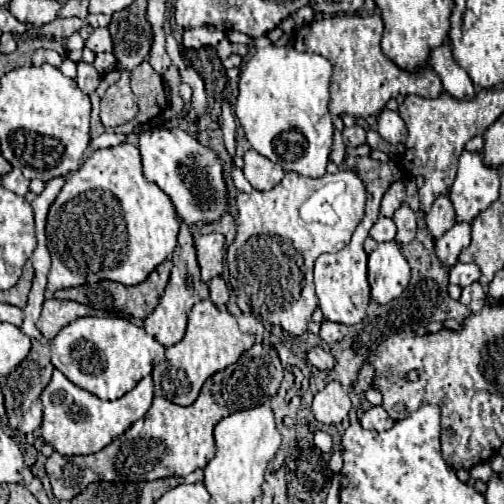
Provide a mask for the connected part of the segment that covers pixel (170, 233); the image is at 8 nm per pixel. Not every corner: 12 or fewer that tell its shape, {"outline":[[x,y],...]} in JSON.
{"outline":[[135,145],[97,149],[49,209],[47,289],[139,285],[177,211]]}

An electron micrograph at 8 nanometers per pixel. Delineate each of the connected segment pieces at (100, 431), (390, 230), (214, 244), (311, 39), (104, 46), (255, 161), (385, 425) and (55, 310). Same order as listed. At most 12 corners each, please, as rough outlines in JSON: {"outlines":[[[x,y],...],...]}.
{"outlines":[[[61,371],[41,393],[41,435],[61,455],[113,443],[153,403],[143,377],[117,401]],[[379,217],[369,233],[377,243],[395,239],[395,223]],[[209,233],[195,239],[201,279],[223,273],[225,237]],[[333,15],[303,29],[333,65],[329,111],[369,117],[397,95],[437,97],[431,67],[381,51],[379,15]],[[97,27],[85,47],[93,53],[113,51],[107,27]],[[253,149],[243,155],[243,173],[253,189],[273,189],[285,175],[281,165]],[[371,407],[361,415],[365,429],[385,431],[393,425],[387,411]],[[47,299],[39,331],[53,339],[71,321],[91,315],[77,301]]]}

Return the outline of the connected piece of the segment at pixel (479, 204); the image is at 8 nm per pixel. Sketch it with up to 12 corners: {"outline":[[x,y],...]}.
{"outline":[[463,151],[449,191],[455,221],[473,223],[499,197],[499,171]]}

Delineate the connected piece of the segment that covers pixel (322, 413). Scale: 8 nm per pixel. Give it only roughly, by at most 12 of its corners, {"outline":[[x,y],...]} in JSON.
{"outline":[[331,381],[311,409],[319,423],[339,425],[351,411],[341,383]]}

